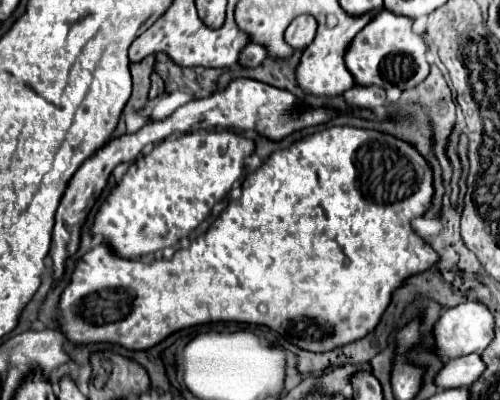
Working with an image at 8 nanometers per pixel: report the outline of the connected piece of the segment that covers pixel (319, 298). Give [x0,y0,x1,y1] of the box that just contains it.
[58,126,438,352]

